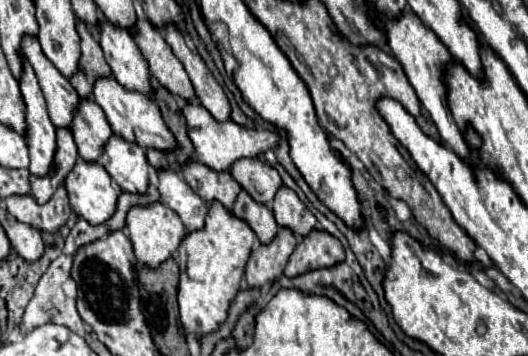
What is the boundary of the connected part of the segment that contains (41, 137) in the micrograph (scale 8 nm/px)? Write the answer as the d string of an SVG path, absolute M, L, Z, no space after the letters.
M23 59L23 79L19 79L23 99L27 105L27 135L25 141L29 145L31 165L29 173L37 177L45 177L51 173L57 151L57 129L47 115L47 103L31 71L31 65Z

